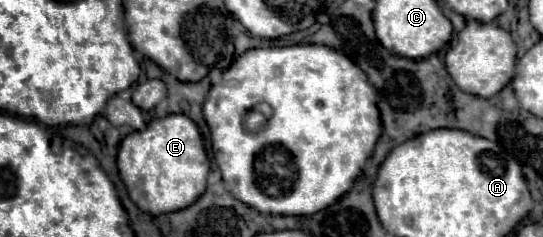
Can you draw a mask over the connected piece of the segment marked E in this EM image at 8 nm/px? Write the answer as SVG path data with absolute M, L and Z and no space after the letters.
M166 115L154 119L144 131L128 133L120 143L116 163L130 199L142 211L152 215L192 205L206 191L206 179L210 173L200 131L186 115Z

